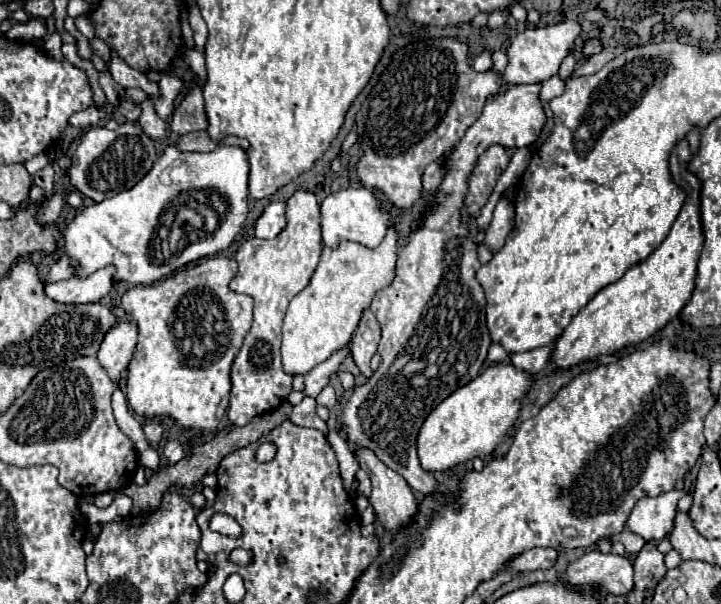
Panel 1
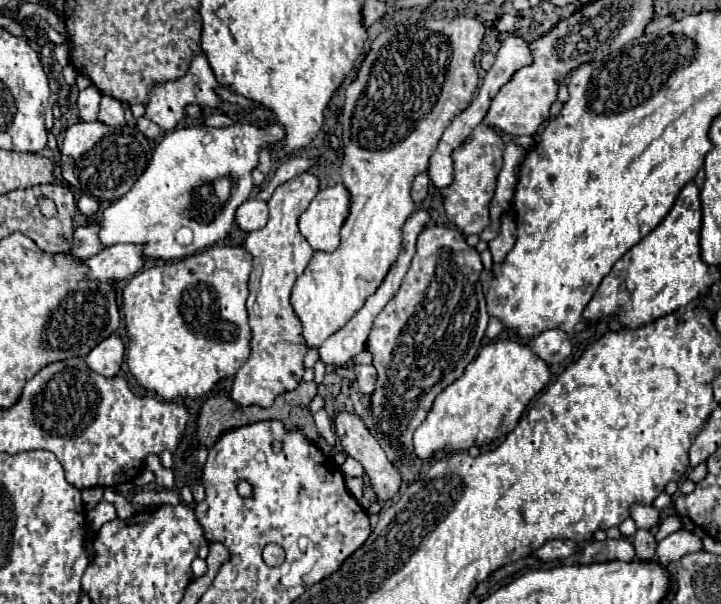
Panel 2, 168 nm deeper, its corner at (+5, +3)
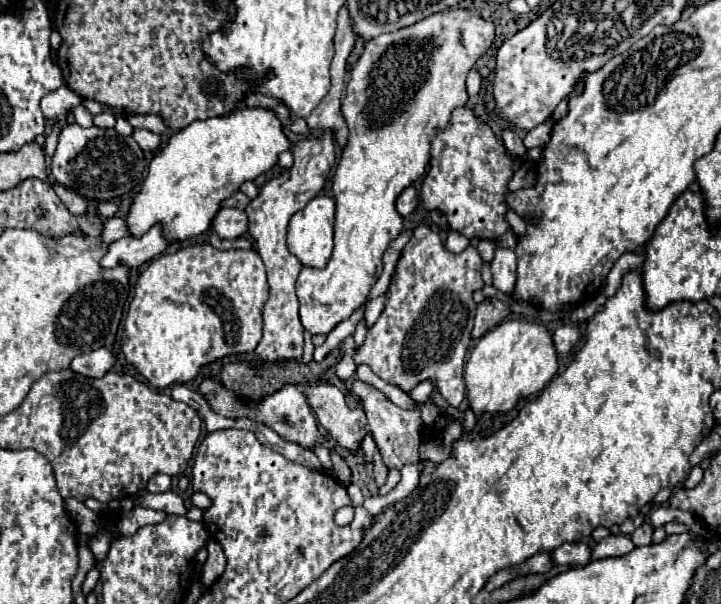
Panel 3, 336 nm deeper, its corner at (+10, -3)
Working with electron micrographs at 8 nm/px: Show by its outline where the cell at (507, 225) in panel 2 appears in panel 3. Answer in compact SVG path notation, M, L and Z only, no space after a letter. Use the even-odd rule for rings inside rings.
M497 246L495 256L491 260L491 274L493 274L495 288L499 288L505 294L511 294L513 286L515 286L515 280L517 280L515 268L517 268L515 252L511 248Z

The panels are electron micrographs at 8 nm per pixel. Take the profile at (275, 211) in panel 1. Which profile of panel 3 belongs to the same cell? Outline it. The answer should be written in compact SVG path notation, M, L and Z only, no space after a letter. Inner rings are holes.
M221 208L213 220L213 230L219 238L233 240L233 238L239 238L247 232L247 224L249 224L249 218L243 210Z

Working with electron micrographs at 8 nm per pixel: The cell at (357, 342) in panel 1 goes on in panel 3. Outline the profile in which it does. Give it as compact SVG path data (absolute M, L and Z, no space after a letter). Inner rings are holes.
M355 380L351 386L351 392L359 398L359 402L367 414L369 430L373 434L373 440L375 440L387 468L403 468L405 464L419 462L419 444L421 444L421 434L423 434L423 420L421 420L419 408L403 410L403 408L395 406L381 390L377 390L373 384L367 384L363 380Z

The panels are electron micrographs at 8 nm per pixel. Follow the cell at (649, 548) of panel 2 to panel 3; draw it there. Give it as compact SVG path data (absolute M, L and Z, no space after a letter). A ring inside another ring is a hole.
M645 522L643 526L639 526L633 534L631 540L635 546L651 546L651 536L653 536L653 528L649 522Z

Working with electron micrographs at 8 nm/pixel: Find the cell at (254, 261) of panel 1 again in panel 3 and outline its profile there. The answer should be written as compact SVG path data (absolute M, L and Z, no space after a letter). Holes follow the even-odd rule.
M325 130L321 138L301 140L293 148L295 164L283 172L281 176L265 182L259 190L259 196L245 208L249 216L249 240L255 244L255 250L265 262L267 282L269 282L269 298L263 306L263 338L255 348L255 356L261 362L281 362L281 360L299 360L303 356L303 326L299 320L299 302L295 296L295 280L301 270L301 260L293 256L287 248L287 224L295 212L305 208L309 200L313 200L325 178L335 164L333 150L333 134Z

